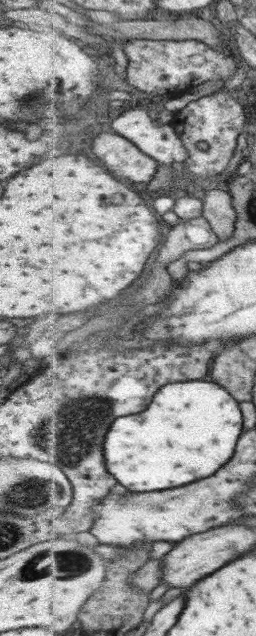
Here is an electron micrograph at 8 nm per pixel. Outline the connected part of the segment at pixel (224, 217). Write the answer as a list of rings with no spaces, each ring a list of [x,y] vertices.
[[[209,188],[202,192],[203,216],[210,222],[220,241],[226,241],[234,235],[237,212],[230,192]]]

